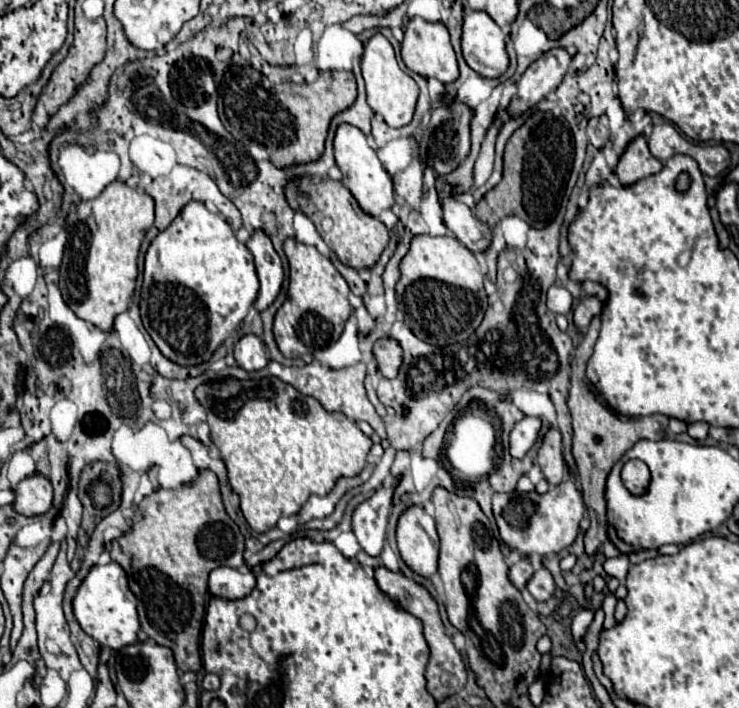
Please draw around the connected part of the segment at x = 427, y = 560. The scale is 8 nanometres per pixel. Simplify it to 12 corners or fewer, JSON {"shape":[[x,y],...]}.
{"shape":[[408,505],[396,525],[402,559],[432,577],[438,561],[434,519]]}

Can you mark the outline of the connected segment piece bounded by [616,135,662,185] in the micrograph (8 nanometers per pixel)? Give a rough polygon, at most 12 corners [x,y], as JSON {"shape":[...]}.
{"shape":[[644,135],[628,143],[616,167],[622,185],[658,173],[662,163]]}

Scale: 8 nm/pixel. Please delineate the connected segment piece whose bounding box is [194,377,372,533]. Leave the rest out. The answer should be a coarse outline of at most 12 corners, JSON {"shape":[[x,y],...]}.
{"shape":[[278,377],[194,391],[248,525],[358,475],[372,439]]}

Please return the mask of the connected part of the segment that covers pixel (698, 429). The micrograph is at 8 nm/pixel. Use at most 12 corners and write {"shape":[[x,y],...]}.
{"shape":[[706,421],[690,423],[688,435],[698,441],[708,437]]}

